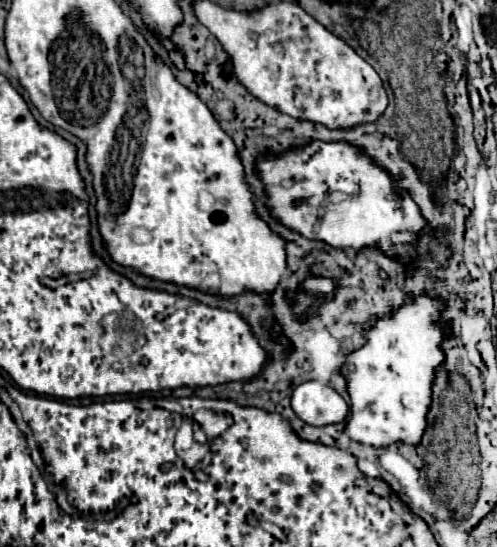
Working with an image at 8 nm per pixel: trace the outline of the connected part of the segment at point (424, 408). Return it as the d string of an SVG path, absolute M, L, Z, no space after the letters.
M418 296L412 304L400 306L390 318L376 320L370 330L364 330L364 348L350 354L344 368L350 392L350 420L346 428L354 440L372 446L420 442L430 408L434 370L444 362L440 342L446 326L438 320L440 310L442 302Z

